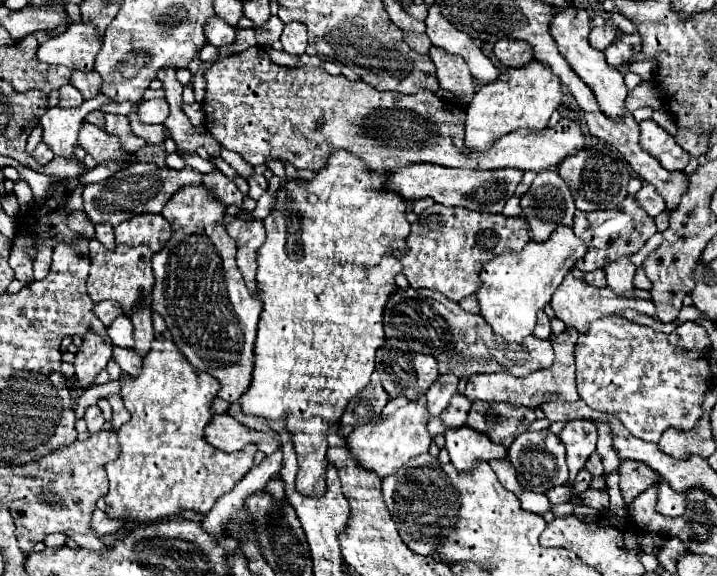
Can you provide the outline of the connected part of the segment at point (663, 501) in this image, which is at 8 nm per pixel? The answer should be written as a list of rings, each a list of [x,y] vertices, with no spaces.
[[[661,481],[661,483],[659,483],[657,509],[659,509],[659,513],[669,515],[669,517],[679,517],[679,515],[683,515],[683,509],[685,509],[683,495],[681,495],[681,493],[675,493],[675,491],[667,485],[667,481]]]

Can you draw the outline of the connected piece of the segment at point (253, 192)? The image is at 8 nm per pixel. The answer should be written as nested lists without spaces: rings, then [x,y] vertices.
[[[253,175],[249,179],[249,197],[259,199],[267,191],[267,179],[265,175]]]

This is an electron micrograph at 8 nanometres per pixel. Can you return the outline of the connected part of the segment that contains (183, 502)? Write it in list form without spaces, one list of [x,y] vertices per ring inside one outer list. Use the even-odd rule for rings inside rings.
[[[165,333],[161,339],[151,343],[151,351],[143,359],[143,371],[139,377],[129,377],[121,385],[121,399],[131,413],[131,419],[121,425],[117,431],[119,439],[119,457],[105,465],[109,475],[109,493],[105,495],[107,501],[107,517],[121,521],[125,525],[141,525],[165,519],[169,515],[179,515],[183,511],[195,513],[209,513],[215,501],[229,493],[253,467],[253,457],[257,453],[255,445],[249,445],[235,453],[223,453],[213,449],[203,439],[203,429],[211,419],[209,405],[219,391],[219,383],[209,373],[197,371],[177,349],[173,349],[171,335]]]

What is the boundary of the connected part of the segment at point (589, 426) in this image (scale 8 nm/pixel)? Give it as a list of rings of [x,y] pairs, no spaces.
[[[571,421],[561,431],[559,439],[567,447],[567,467],[569,467],[569,485],[577,477],[579,469],[585,467],[587,457],[595,451],[597,427],[591,421]]]

